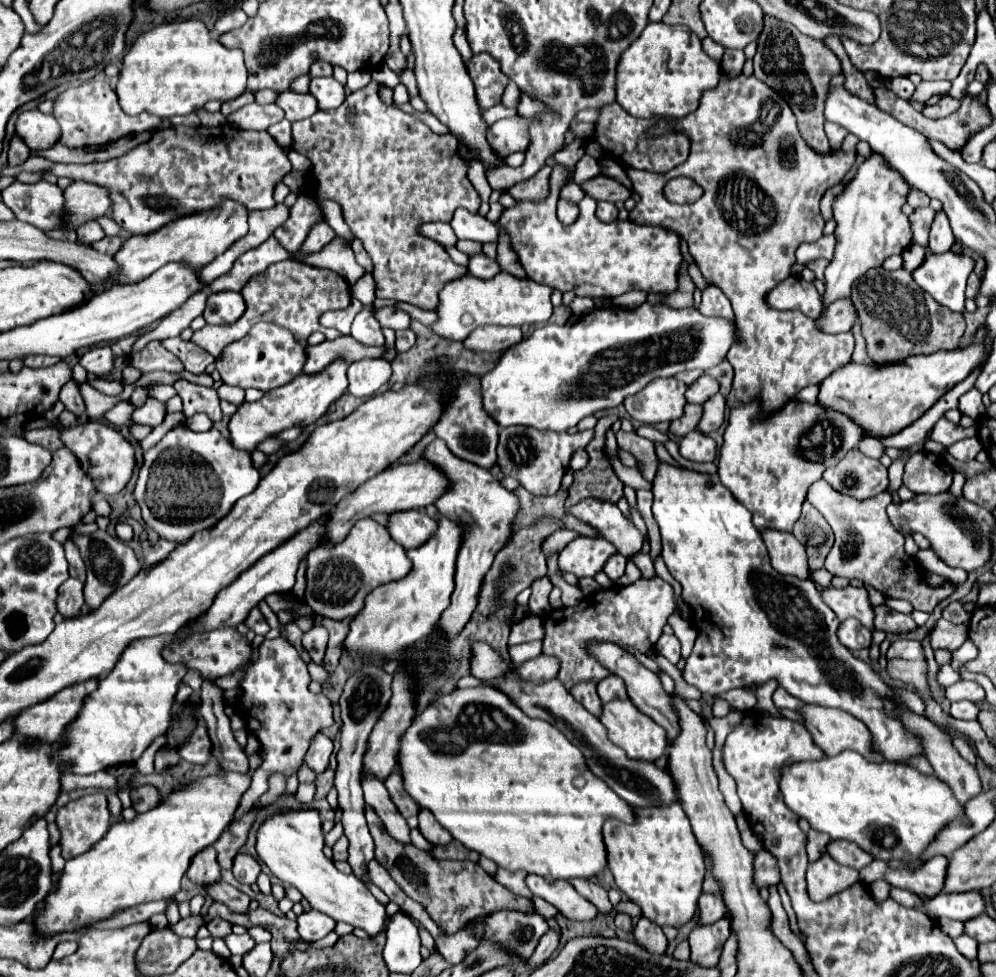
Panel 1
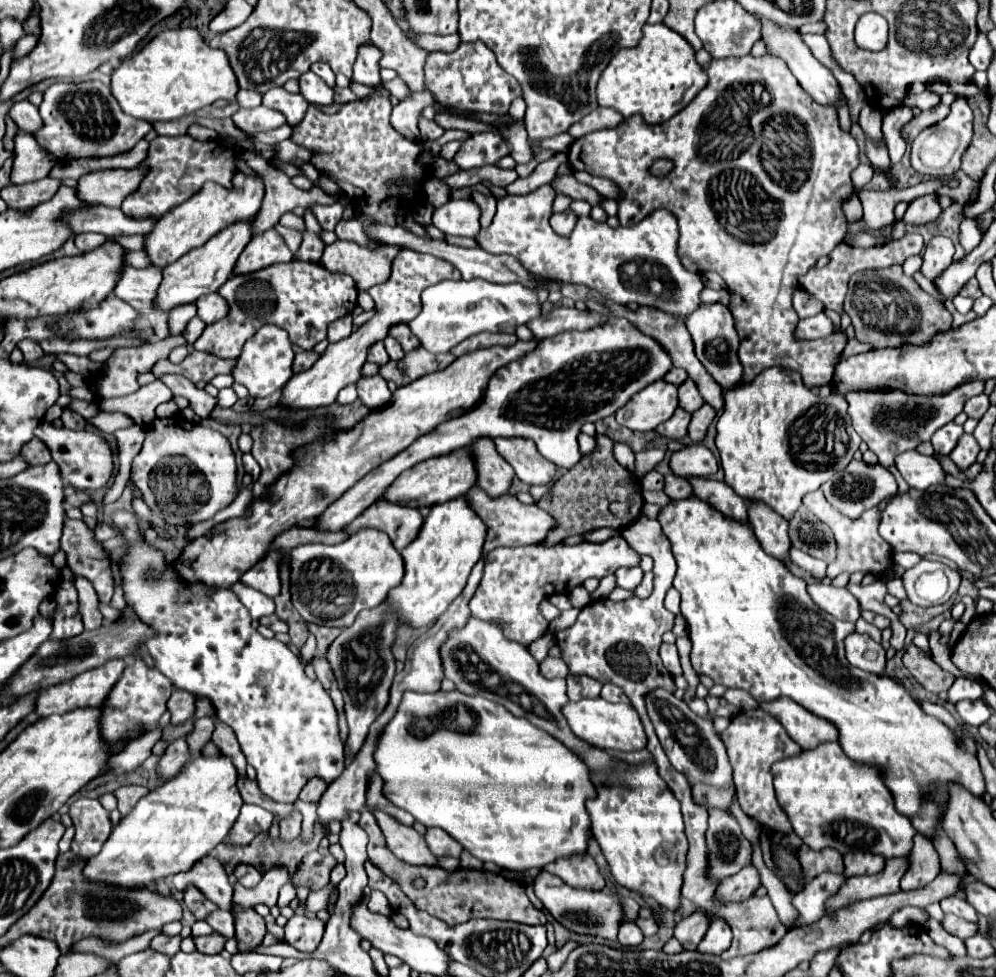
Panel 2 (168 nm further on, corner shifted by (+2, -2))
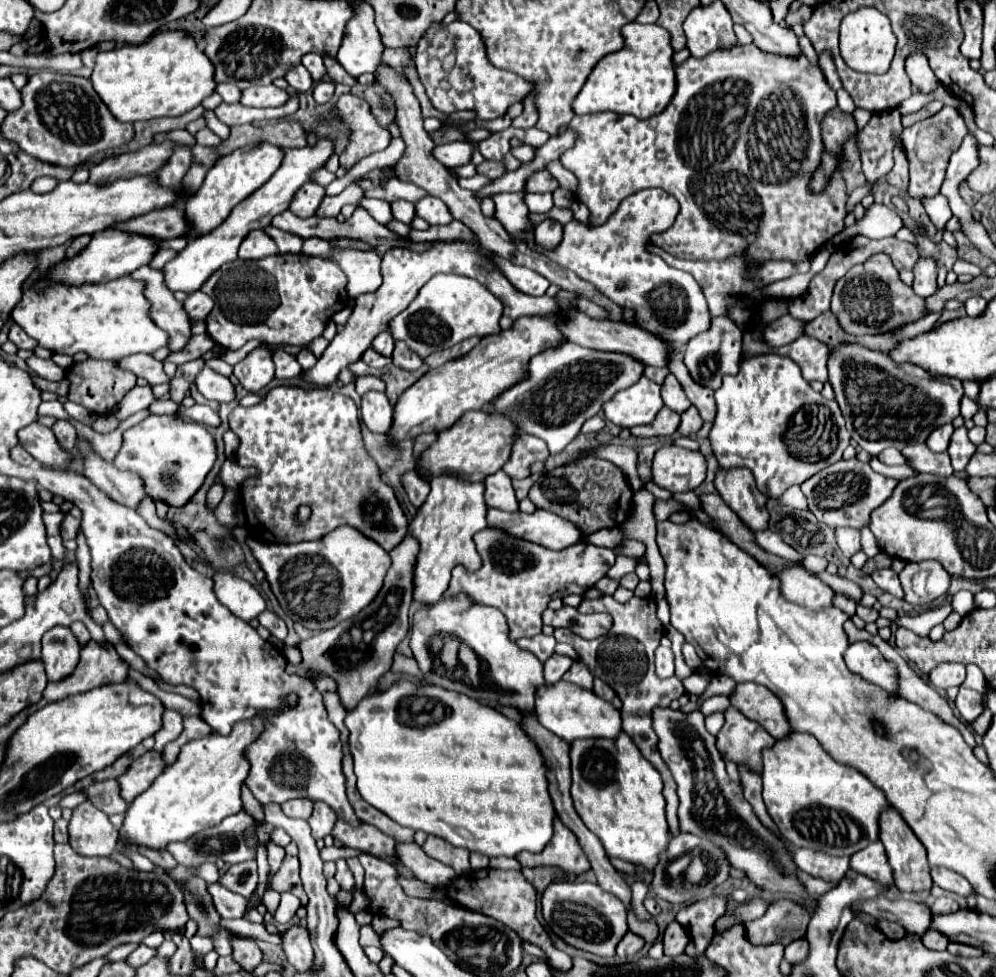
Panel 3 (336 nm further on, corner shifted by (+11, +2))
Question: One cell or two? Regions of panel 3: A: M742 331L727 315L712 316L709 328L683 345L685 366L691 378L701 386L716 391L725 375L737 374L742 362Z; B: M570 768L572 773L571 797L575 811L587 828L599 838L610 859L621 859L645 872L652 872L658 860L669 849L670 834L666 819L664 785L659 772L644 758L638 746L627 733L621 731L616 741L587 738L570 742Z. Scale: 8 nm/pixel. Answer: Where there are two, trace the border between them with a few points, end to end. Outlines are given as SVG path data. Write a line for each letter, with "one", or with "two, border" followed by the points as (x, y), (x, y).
A: one
B: one

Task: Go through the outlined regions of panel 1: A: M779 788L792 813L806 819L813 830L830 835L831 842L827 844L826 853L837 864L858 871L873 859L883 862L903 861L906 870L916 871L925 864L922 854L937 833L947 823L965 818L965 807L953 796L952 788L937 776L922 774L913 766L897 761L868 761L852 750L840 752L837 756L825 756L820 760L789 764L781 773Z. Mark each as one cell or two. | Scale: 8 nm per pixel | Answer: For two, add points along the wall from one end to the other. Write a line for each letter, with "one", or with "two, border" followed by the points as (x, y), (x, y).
A: two, border (831, 839), (839, 838), (851, 841), (873, 858)

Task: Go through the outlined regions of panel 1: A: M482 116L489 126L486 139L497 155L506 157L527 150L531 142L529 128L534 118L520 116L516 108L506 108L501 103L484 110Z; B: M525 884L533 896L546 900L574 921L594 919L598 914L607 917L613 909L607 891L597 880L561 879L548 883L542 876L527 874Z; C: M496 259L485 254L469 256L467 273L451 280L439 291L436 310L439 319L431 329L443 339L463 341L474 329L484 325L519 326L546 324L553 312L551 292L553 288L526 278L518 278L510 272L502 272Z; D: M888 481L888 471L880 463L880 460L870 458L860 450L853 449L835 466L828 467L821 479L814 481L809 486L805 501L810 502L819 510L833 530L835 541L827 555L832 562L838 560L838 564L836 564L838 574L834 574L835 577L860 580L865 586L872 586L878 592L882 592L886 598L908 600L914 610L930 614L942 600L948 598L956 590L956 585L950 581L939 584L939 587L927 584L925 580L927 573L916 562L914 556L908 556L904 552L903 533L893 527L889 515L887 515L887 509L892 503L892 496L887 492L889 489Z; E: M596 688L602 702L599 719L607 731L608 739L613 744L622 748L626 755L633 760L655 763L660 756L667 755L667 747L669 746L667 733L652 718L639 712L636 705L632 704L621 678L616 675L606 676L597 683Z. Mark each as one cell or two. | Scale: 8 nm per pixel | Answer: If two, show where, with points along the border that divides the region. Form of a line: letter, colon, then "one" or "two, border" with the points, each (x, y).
A: two, border (516, 114), (498, 119), (489, 127)
B: two, border (570, 881), (569, 883), (599, 913)
C: two, border (500, 271), (487, 278), (480, 278), (469, 273)
D: two, border (821, 478), (825, 479), (838, 491), (853, 495), (859, 499), (886, 491)
E: two, border (629, 699), (609, 700), (602, 705)

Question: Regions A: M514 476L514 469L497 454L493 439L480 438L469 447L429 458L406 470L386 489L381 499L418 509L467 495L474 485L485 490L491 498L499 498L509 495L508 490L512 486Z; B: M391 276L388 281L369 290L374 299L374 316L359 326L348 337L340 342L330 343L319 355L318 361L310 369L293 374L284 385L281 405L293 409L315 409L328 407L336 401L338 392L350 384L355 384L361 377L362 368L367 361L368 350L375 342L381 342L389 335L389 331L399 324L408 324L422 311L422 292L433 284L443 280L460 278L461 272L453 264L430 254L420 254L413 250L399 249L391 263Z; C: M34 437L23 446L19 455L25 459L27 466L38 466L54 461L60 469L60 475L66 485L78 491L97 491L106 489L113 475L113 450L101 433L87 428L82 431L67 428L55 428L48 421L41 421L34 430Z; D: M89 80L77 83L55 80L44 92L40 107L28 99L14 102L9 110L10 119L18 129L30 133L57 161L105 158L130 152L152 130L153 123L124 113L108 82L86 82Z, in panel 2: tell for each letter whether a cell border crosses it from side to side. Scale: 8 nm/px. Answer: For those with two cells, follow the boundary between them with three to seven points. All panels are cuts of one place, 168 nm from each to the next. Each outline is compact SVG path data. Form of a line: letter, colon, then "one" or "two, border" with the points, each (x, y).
A: two, border (468, 447), (467, 449), (472, 455), (475, 466), (477, 484)
B: one
C: two, border (35, 437), (47, 448), (52, 460)
D: two, border (38, 107), (37, 110), (42, 123), (41, 127), (31, 134)

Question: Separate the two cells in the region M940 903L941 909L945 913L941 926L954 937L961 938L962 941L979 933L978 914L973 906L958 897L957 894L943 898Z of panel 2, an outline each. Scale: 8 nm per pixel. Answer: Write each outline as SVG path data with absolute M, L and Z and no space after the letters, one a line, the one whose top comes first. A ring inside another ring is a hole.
M957 894L943 898L939 903L945 914L955 914L957 918L963 918L967 922L978 922L977 911L970 906L966 899L958 897Z
M945 914L943 919L940 922L942 928L962 941L979 933L978 923L967 922L963 918L957 918L955 914Z

